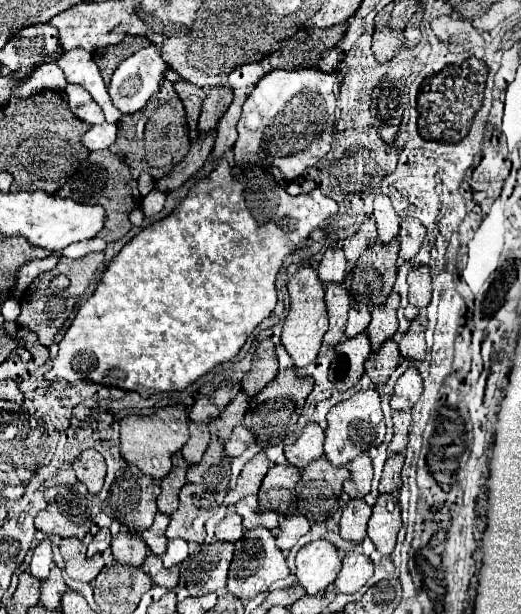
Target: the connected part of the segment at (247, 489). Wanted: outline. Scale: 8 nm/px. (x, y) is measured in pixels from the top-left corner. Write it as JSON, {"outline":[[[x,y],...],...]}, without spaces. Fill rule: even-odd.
{"outline":[[[261,451],[261,453],[257,453],[249,463],[245,463],[243,471],[241,471],[239,477],[237,477],[235,487],[227,491],[227,495],[225,495],[225,499],[223,499],[223,505],[225,505],[225,507],[231,507],[231,505],[239,503],[241,499],[245,499],[245,497],[249,497],[249,495],[257,495],[259,485],[261,485],[263,477],[265,477],[267,469],[269,469],[267,457],[265,457],[265,453]]]}

